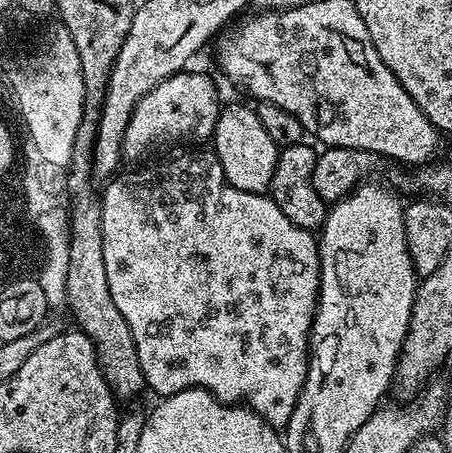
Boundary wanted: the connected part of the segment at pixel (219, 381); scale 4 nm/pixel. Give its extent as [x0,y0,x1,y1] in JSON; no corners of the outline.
[99,149,320,429]

